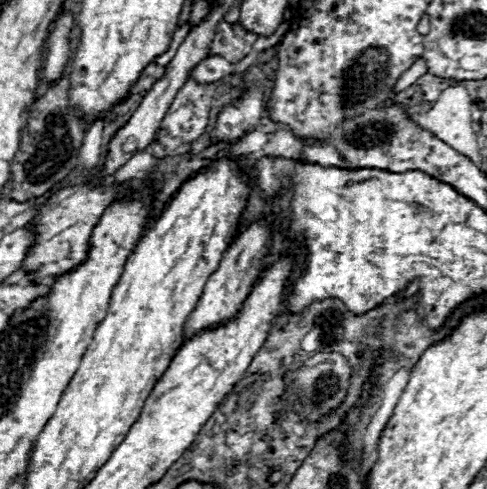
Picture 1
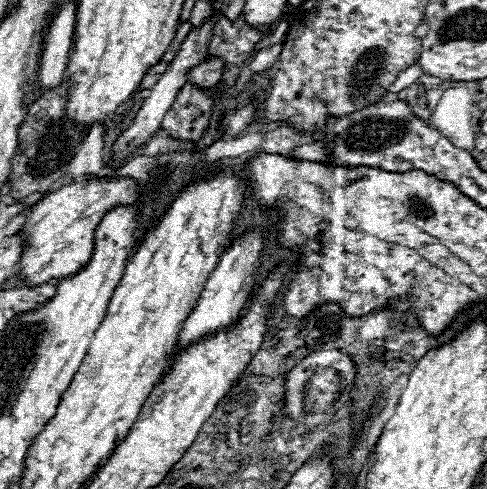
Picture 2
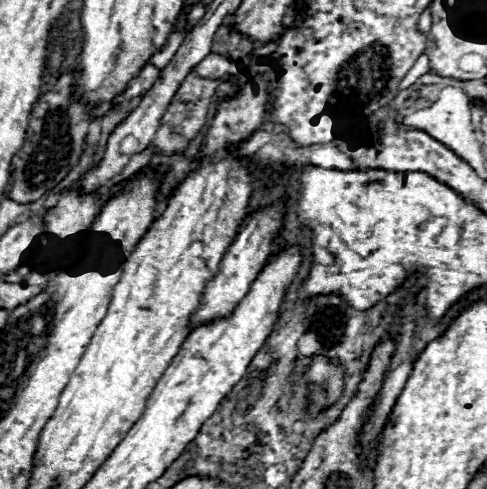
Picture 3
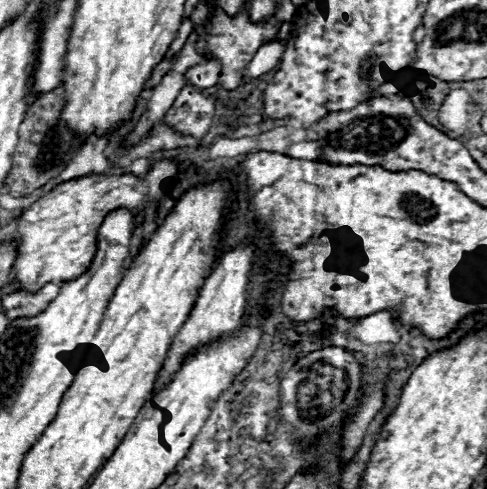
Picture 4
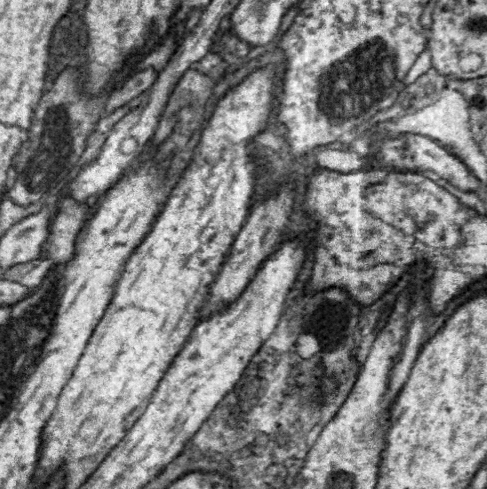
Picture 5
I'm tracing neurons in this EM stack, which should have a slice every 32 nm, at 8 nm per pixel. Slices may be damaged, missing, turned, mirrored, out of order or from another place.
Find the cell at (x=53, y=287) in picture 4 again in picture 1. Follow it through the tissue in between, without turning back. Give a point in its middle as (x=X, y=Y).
(x=9, y=298)

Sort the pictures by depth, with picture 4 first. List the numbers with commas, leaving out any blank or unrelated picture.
4, 2, 1, 3, 5

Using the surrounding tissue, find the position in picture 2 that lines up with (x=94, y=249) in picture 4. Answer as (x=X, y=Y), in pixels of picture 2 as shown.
(x=94, y=249)

